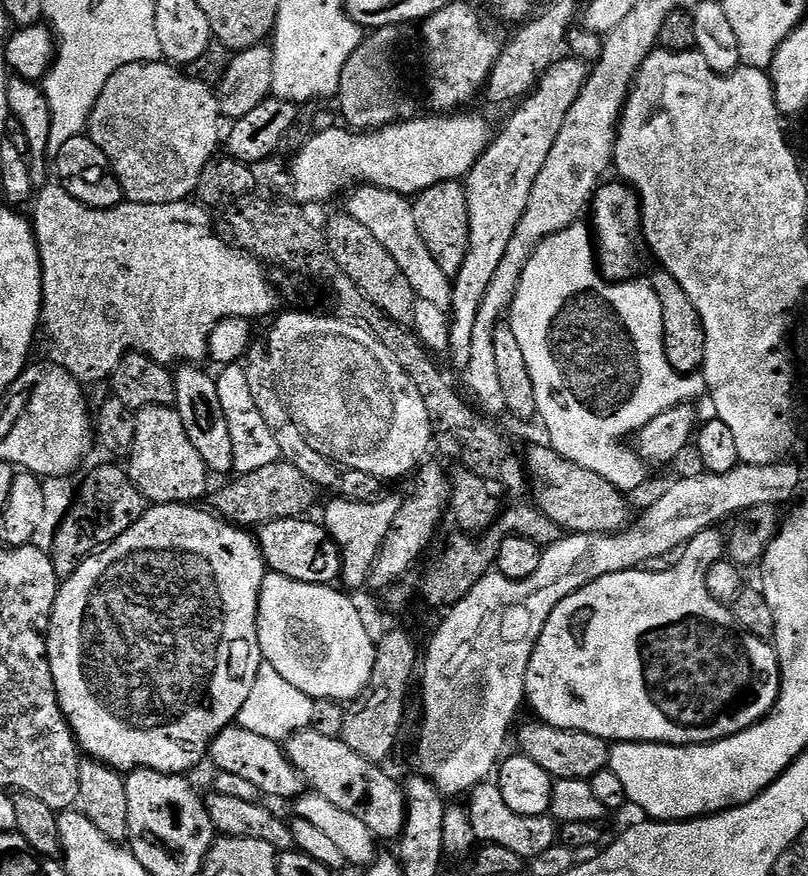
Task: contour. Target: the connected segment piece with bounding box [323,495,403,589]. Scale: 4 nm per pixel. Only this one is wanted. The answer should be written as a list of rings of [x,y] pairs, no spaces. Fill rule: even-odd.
[[[338,496],[326,508],[324,524],[331,535],[337,537],[337,543],[341,547],[344,560],[342,580],[349,584],[349,589],[360,588],[364,583],[369,583],[385,539],[393,528],[394,518],[403,504],[401,497],[385,496],[369,500],[349,500]]]

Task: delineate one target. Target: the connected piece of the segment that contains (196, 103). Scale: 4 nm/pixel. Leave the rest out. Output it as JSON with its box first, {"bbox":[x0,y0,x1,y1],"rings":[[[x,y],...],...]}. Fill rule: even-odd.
{"bbox":[90,62,222,204],"rings":[[[141,62],[139,64],[127,64],[122,66],[110,78],[110,82],[106,82],[106,86],[102,90],[102,94],[98,98],[98,102],[92,111],[90,121],[90,135],[92,141],[99,146],[108,156],[108,161],[112,163],[112,169],[116,172],[117,178],[122,182],[125,197],[133,204],[169,204],[170,202],[178,202],[179,200],[188,200],[189,197],[199,189],[200,179],[202,178],[202,170],[206,170],[206,166],[217,155],[219,146],[222,144],[222,128],[220,132],[220,120],[222,121],[222,113],[220,111],[220,96],[208,84],[203,84],[200,80],[195,80],[192,76],[187,76],[187,71],[181,70],[177,65],[171,62]]]}

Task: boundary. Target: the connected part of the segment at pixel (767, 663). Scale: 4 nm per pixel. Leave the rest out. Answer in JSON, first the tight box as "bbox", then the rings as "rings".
{"bbox":[526,528,782,744],"rings":[[[716,528],[704,532],[688,541],[683,549],[684,557],[673,568],[665,572],[633,570],[606,574],[590,582],[582,590],[570,594],[558,606],[554,606],[552,619],[546,622],[536,643],[536,655],[528,667],[528,687],[526,700],[537,712],[539,719],[556,727],[574,728],[579,732],[590,732],[609,742],[655,742],[657,744],[711,744],[713,740],[724,740],[750,726],[759,724],[773,708],[781,696],[782,660],[777,649],[771,648],[769,641],[748,631],[736,620],[736,615],[727,603],[713,596],[708,588],[708,574],[714,565],[725,555],[726,540],[719,536]]]}

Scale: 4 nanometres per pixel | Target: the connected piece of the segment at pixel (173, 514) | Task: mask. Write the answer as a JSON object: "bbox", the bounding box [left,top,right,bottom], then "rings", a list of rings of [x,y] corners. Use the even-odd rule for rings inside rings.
{"bbox":[52,502,270,774],"rings":[[[192,502],[149,507],[144,516],[138,522],[134,522],[130,530],[126,530],[124,536],[85,558],[78,570],[74,570],[74,574],[61,583],[56,609],[52,612],[55,631],[60,631],[60,660],[58,656],[58,663],[54,668],[60,704],[64,707],[81,749],[89,757],[109,764],[125,774],[133,772],[135,768],[154,768],[159,772],[173,774],[190,773],[195,764],[206,760],[212,741],[220,731],[229,727],[239,717],[242,706],[246,706],[265,663],[265,653],[262,651],[260,591],[264,585],[264,577],[270,569],[264,551],[257,537],[248,533],[251,531],[221,518],[215,511],[203,512],[196,507],[200,506]]]}

